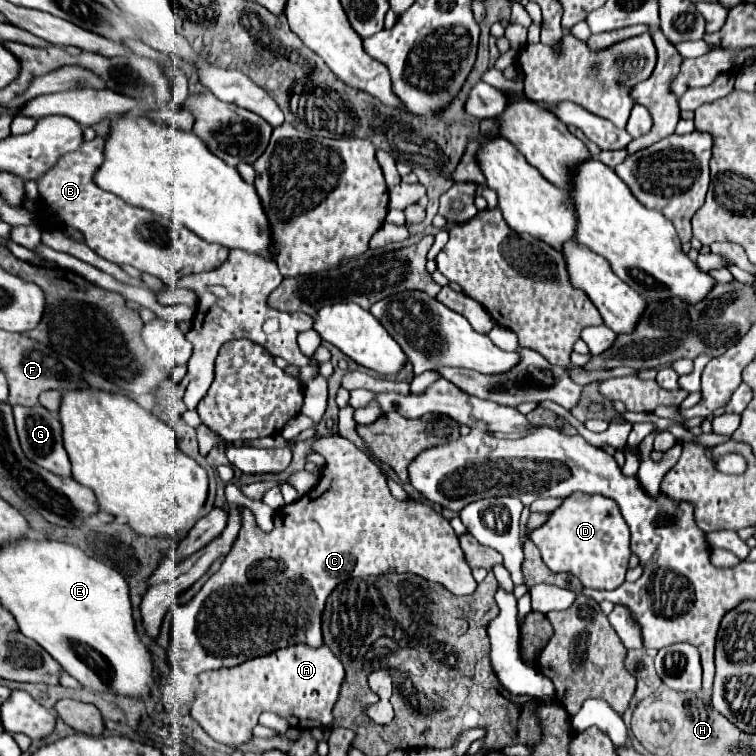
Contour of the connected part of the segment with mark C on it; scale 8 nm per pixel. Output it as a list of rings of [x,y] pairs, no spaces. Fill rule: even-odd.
[[[334,436],[334,442],[326,442],[326,454],[322,456],[326,458],[326,466],[320,482],[306,496],[278,510],[272,532],[262,532],[256,528],[252,510],[242,510],[242,532],[224,558],[220,570],[188,604],[176,604],[172,608],[172,646],[168,654],[174,666],[200,674],[222,666],[238,666],[250,658],[266,656],[286,646],[322,646],[320,626],[326,598],[334,586],[346,582],[348,578],[380,576],[386,572],[412,572],[430,582],[442,584],[456,596],[466,596],[476,590],[478,584],[458,544],[458,536],[442,514],[416,500],[396,500],[388,490],[388,478],[382,474],[380,466],[342,436]]]

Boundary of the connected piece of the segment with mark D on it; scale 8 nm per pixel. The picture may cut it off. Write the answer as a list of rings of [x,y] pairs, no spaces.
[[[574,492],[548,514],[542,526],[530,530],[528,538],[538,546],[544,564],[552,572],[570,572],[586,588],[614,590],[624,582],[630,558],[630,530],[612,498]]]

